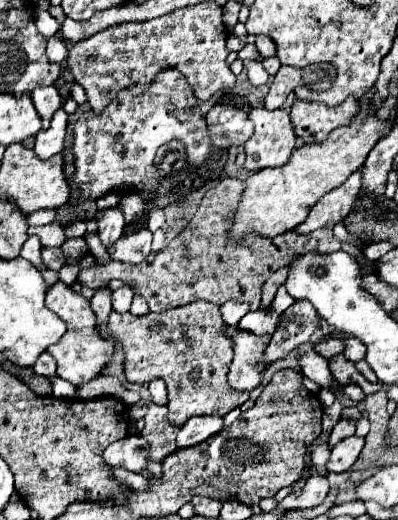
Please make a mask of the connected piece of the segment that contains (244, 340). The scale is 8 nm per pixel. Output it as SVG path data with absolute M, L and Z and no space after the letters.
M223 327L223 335L231 339L233 361L227 373L227 383L237 391L251 391L259 383L257 361L269 343L269 335L255 335L237 327Z

